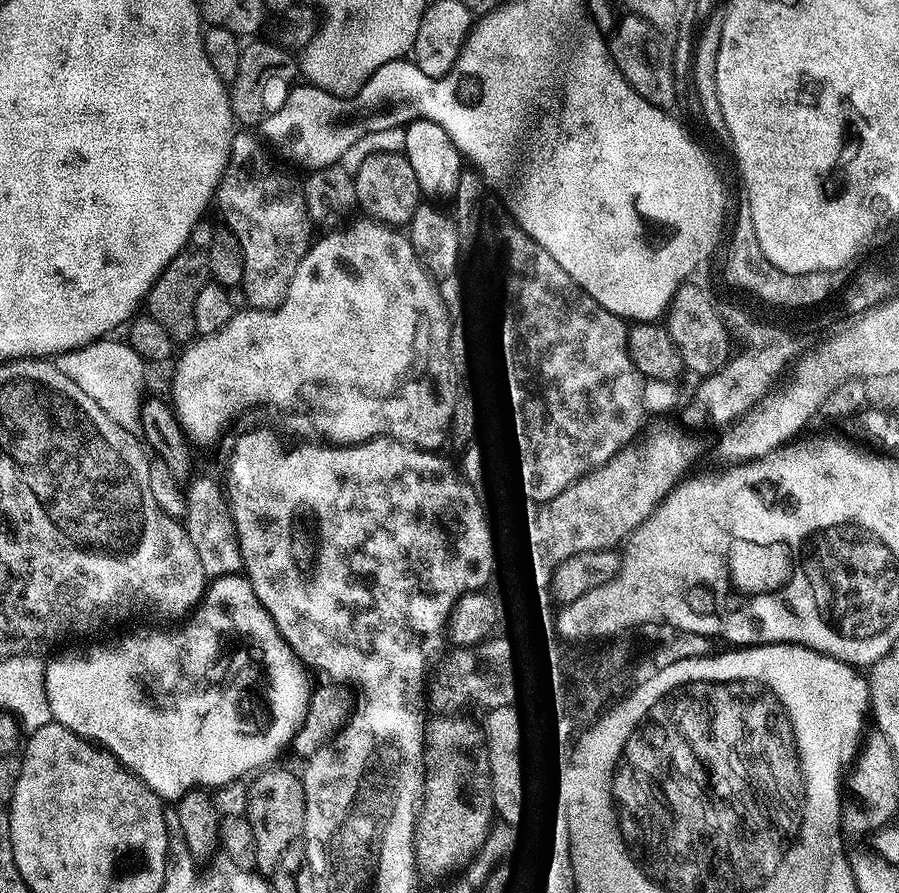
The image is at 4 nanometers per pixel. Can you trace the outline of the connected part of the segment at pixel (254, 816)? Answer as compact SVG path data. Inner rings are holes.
M268 766L257 771L251 777L252 784L247 785L248 805L246 819L252 831L252 847L254 857L256 856L255 867L261 873L271 873L276 867L280 855L285 849L291 847L295 840L301 835L304 826L304 800L302 784L292 772L284 768Z

